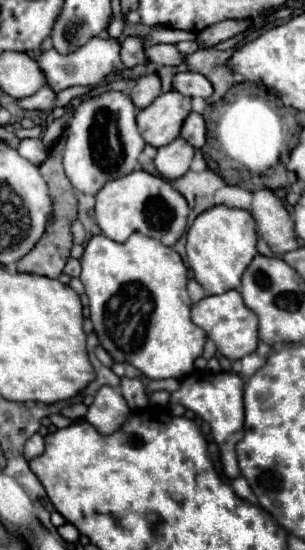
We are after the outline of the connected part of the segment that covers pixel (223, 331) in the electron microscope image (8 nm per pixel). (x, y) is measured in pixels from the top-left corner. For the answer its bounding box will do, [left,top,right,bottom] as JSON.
[191,290,259,362]

